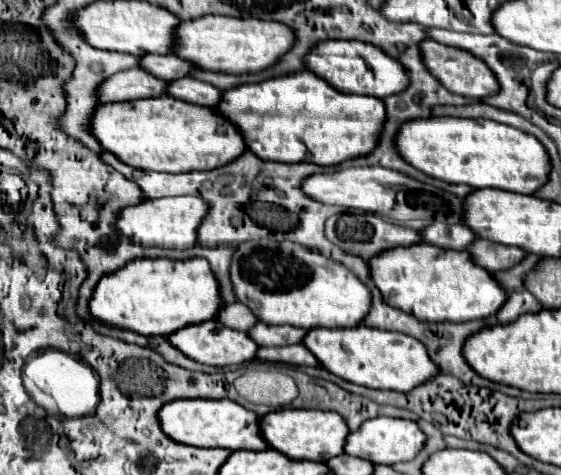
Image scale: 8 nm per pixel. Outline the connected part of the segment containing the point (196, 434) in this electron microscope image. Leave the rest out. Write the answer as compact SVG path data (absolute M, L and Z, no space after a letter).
M176 399L164 403L158 413L158 423L164 435L176 443L192 447L224 447L224 449L252 449L260 451L268 445L258 433L258 415L244 409L230 399Z

